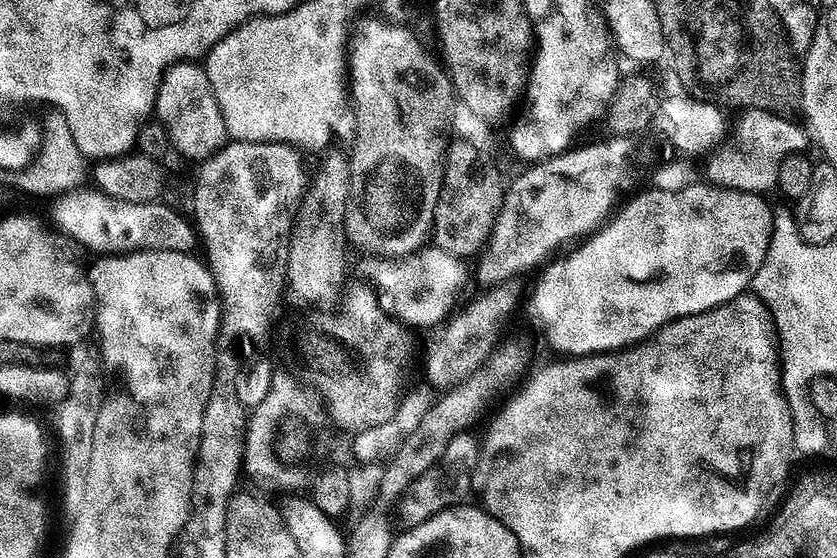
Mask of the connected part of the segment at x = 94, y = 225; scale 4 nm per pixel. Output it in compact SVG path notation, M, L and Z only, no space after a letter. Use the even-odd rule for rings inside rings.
M81 186L57 195L51 223L55 229L95 255L123 255L132 251L191 253L198 236L187 222L164 202L132 203L103 193L97 188ZM89 187L89 188L88 188Z

